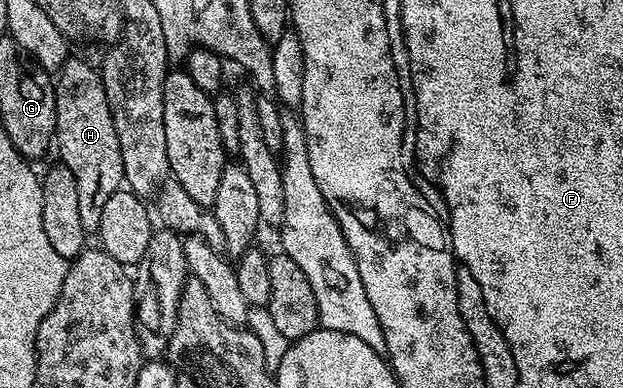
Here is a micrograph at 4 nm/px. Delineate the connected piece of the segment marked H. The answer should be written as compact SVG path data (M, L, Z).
M76 56L69 57L54 78L56 88L55 149L60 149L59 161L74 172L78 184L78 213L85 235L97 233L102 224L102 207L115 190L125 185L122 148L114 128L114 116L106 100L106 88L95 65Z

